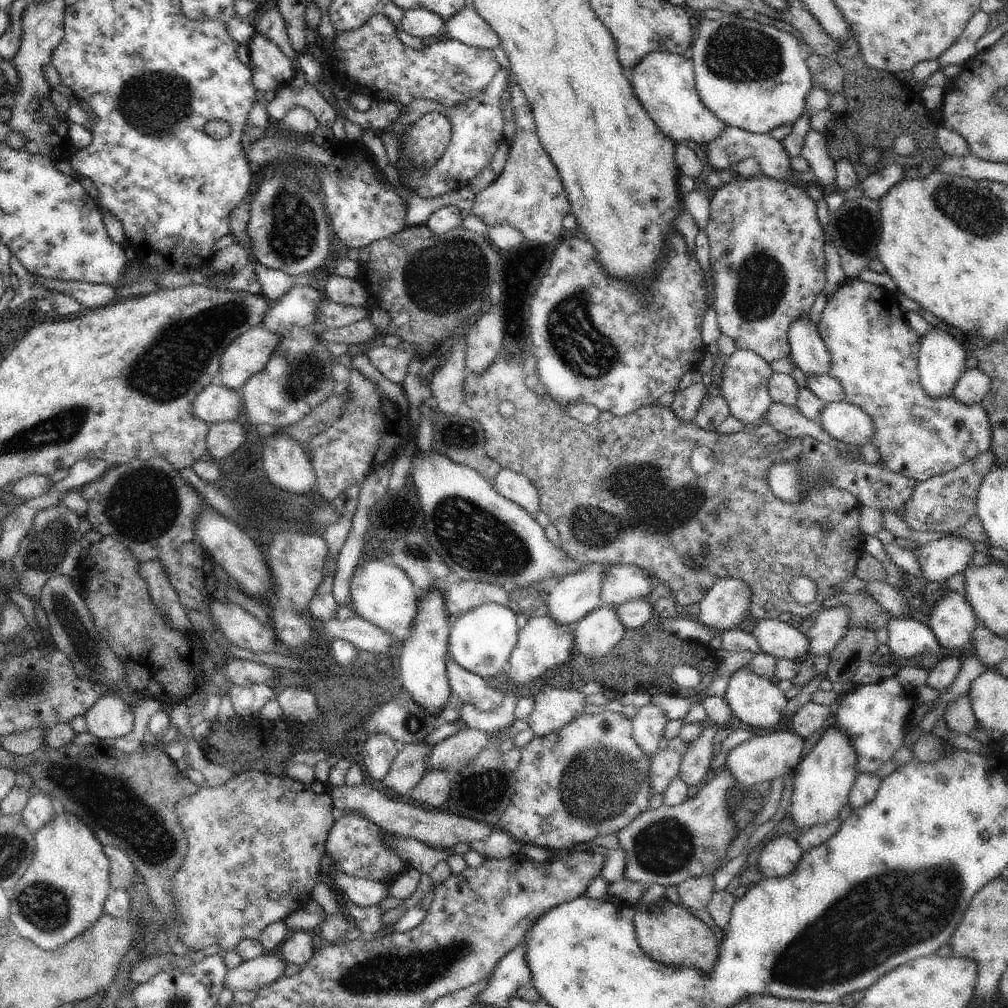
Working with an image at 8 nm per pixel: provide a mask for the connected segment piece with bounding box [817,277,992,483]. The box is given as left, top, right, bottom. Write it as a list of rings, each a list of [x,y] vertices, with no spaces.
[[[858,277],[849,283],[844,280],[826,301],[817,329],[830,353],[829,375],[843,386],[843,400],[859,406],[871,416],[873,433],[869,442],[880,454],[878,462],[886,470],[921,483],[930,477],[946,474],[990,450],[992,429],[980,403],[967,405],[953,394],[934,398],[927,395],[919,377],[920,336],[907,323],[896,295],[896,291]]]

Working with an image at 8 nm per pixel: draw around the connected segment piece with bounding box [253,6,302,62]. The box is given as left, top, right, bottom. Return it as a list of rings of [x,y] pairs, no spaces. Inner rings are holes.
[[[278,6],[270,10],[264,17],[254,24],[254,30],[258,33],[265,34],[273,43],[282,49],[282,52],[291,58],[293,61],[298,62],[298,58],[302,56],[301,52],[293,49],[293,43],[287,34],[284,19],[281,18]]]

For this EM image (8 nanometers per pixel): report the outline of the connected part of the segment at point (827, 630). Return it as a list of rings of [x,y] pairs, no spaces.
[[[848,605],[820,610],[814,617],[814,625],[806,635],[811,642],[811,654],[830,655],[850,626],[851,608]]]

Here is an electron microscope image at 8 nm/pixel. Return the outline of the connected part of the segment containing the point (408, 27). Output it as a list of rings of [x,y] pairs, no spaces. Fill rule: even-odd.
[[[410,9],[401,17],[401,29],[424,42],[434,42],[445,37],[445,22],[428,9]]]

